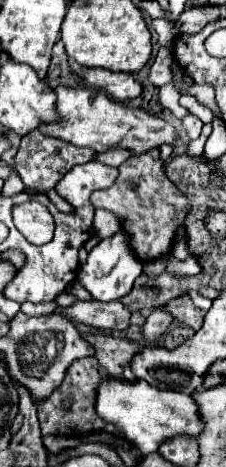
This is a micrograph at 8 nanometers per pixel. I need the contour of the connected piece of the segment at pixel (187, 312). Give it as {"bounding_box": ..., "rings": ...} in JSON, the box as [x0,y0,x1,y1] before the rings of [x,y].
{"bounding_box":[166,295,205,330],"rings":[[[189,295],[180,296],[180,298],[174,298],[166,304],[170,308],[170,314],[180,320],[182,324],[198,330],[202,326],[202,320],[204,320],[205,312],[199,308],[196,308]]]}

